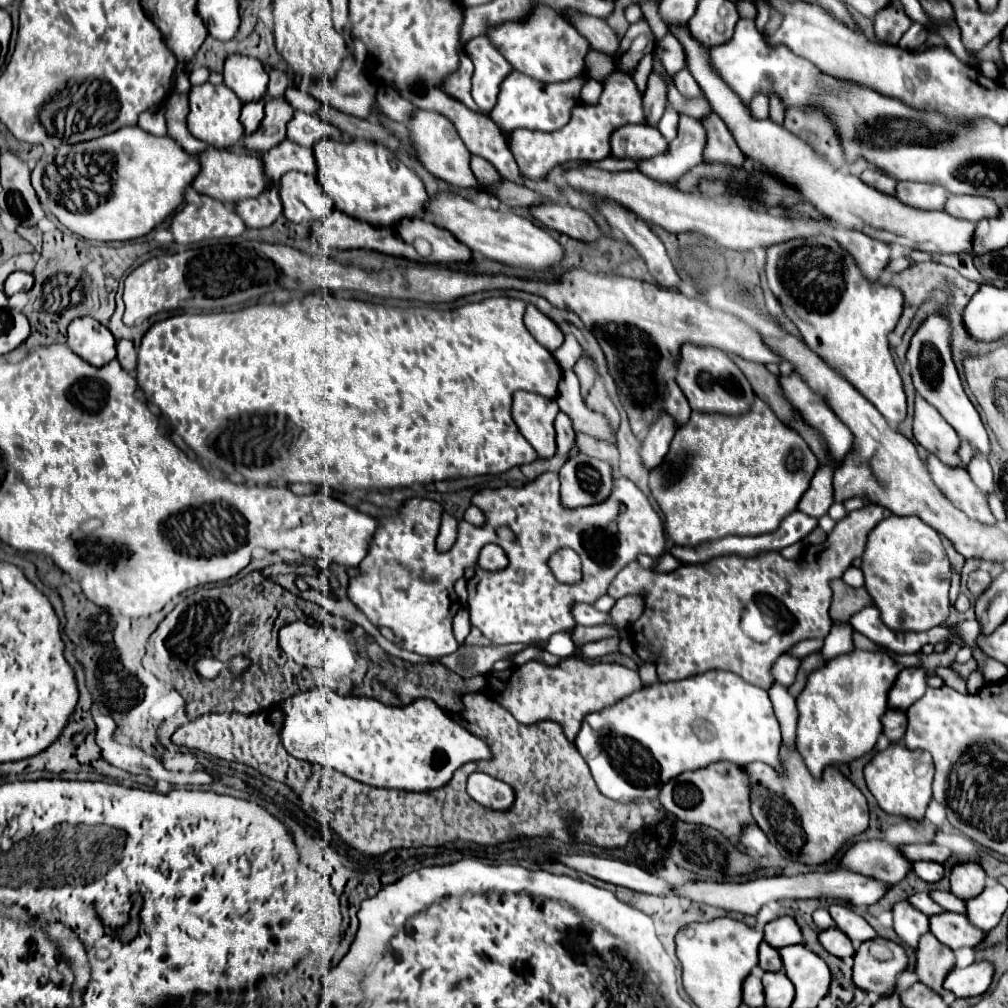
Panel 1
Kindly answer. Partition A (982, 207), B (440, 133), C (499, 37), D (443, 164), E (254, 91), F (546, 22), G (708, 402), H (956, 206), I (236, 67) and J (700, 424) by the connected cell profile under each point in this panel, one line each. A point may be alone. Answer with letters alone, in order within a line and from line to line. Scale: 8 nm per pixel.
A H
B D
C F
E I
G
J

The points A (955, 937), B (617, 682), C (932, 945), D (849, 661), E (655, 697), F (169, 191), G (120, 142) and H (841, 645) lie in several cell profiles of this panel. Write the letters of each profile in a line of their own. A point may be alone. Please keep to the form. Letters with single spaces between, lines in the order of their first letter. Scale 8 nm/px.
A
B
C
D
E
F G
H

